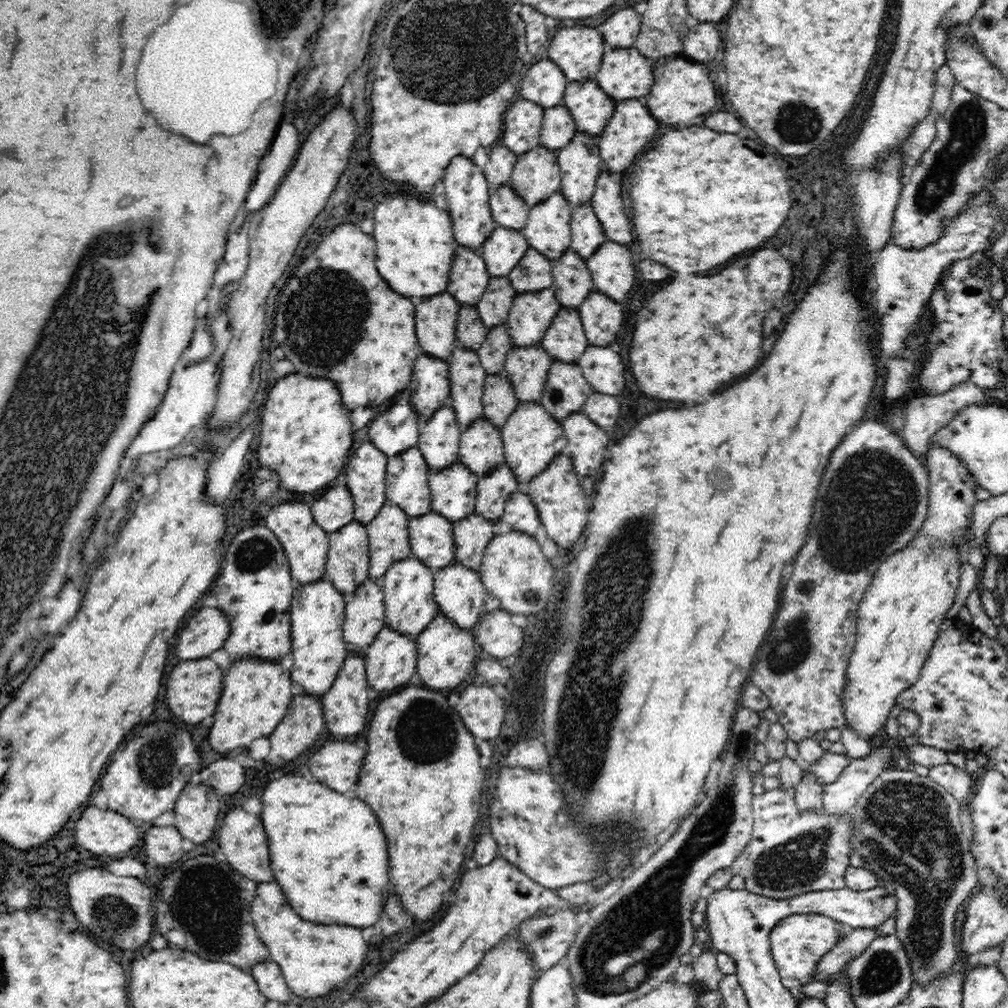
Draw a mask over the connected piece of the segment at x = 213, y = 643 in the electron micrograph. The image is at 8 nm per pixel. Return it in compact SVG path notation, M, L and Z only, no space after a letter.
M204 607L192 616L182 630L175 654L180 660L189 661L209 657L224 648L230 636L230 617L220 607Z

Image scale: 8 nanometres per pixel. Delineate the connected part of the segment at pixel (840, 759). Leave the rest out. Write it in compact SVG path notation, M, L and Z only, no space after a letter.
M826 751L820 760L804 764L803 772L811 774L818 785L828 786L838 781L840 774L850 766L854 758L848 753Z

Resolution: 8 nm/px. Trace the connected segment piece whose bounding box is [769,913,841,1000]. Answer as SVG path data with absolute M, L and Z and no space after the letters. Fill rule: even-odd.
M805 913L786 916L780 920L769 934L770 950L776 968L784 986L790 990L796 1000L804 994L798 991L802 984L812 982L815 966L832 947L837 946L838 932L841 924L824 915L808 915Z

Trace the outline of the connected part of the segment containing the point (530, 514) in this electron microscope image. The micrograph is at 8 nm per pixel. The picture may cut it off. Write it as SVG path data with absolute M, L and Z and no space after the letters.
M518 490L510 495L500 519L510 524L512 529L529 535L536 534L536 530L542 526L540 513L538 513L538 509L534 506L534 501L525 490Z

